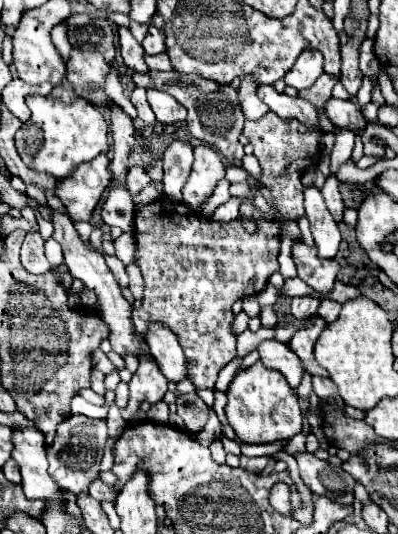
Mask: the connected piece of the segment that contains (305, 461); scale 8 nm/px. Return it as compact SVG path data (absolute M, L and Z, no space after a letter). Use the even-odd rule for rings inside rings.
M295 452L293 454L303 482L315 494L329 494L343 504L353 504L353 486L355 480L343 470L335 468L327 460L319 460L313 452Z

